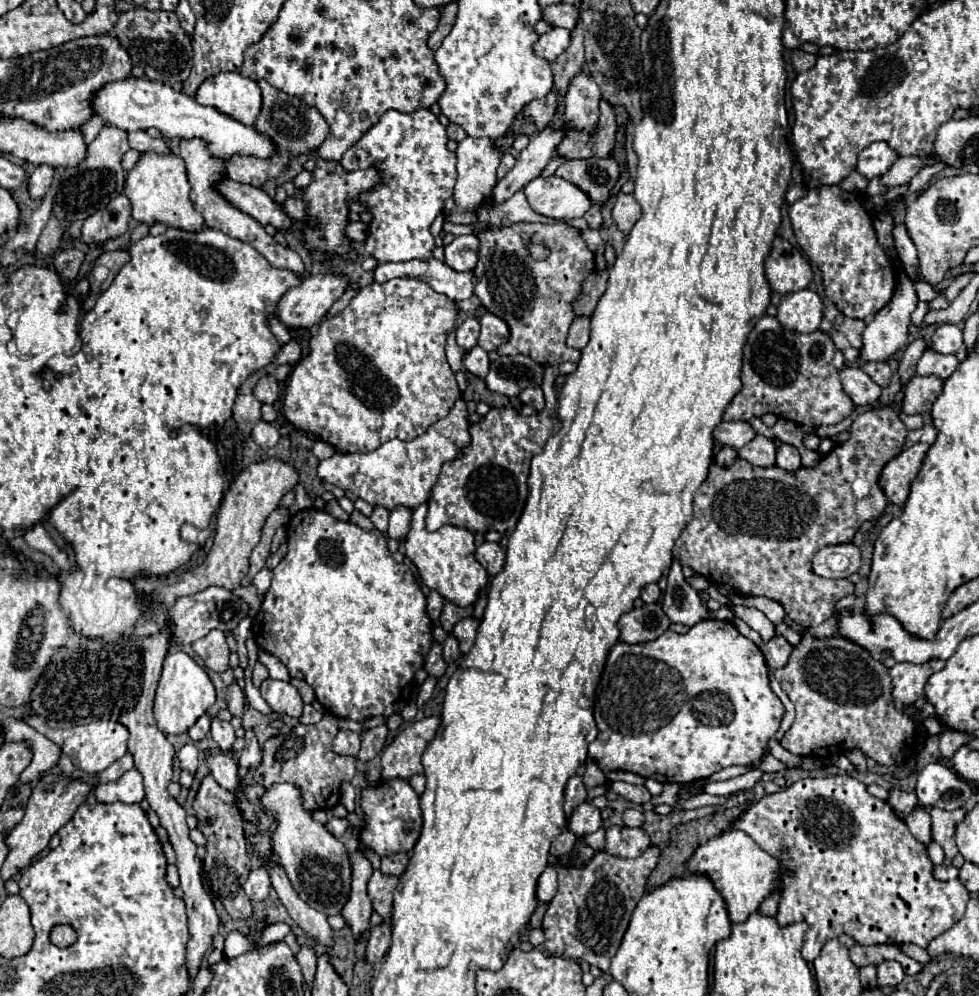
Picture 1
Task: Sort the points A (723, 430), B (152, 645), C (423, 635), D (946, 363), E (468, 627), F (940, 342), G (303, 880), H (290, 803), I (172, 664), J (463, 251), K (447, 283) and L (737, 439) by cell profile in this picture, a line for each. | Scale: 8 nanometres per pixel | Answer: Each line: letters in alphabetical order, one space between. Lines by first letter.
A L
B
C
D
E
F
G H
I
J
K

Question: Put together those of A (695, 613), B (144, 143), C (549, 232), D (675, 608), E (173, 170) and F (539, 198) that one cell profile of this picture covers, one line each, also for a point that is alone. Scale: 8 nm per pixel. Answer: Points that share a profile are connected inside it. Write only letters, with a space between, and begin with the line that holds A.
A D
B
C
E
F

